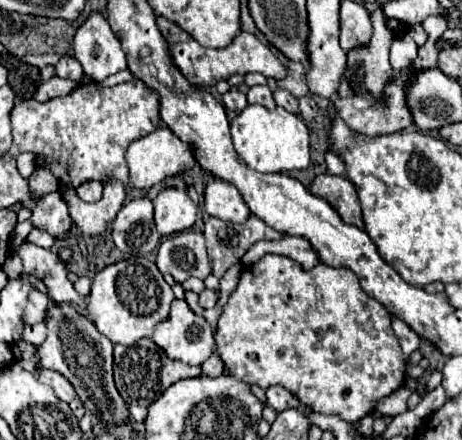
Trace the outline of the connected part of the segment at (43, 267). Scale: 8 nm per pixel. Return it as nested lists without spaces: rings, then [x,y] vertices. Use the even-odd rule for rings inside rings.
[[[23,243],[17,249],[17,253],[23,259],[25,273],[35,275],[45,283],[47,297],[53,303],[57,303],[57,305],[69,303],[79,315],[89,315],[85,299],[75,291],[73,283],[67,279],[65,265],[59,261],[59,257],[53,251]]]

